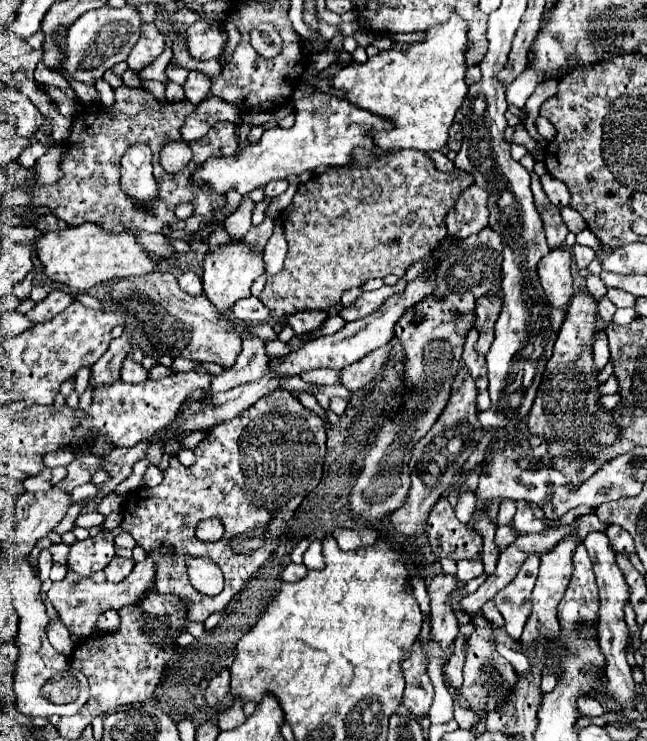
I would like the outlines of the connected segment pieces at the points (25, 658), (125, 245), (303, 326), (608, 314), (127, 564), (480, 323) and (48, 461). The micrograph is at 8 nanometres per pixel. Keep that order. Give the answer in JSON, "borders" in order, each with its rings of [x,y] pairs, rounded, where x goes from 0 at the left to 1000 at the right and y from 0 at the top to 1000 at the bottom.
{"borders":[[[[45,753],[39,758],[29,758],[20,767],[20,772],[11,775],[11,780],[17,783],[17,807],[29,826],[26,869],[32,877],[32,888],[26,893],[26,918],[20,926],[26,937],[26,958],[39,966],[63,966],[63,969],[83,964],[93,968],[111,966],[138,945],[138,923],[122,904],[110,901],[107,888],[88,880],[73,864],[70,845],[76,842],[76,831],[60,804],[63,783],[57,772],[48,767]]],[[[128,302],[119,308],[70,313],[54,324],[54,340],[66,356],[66,370],[79,381],[107,386],[122,394],[134,394],[147,383],[175,375],[221,372],[243,364],[243,354],[224,343],[224,337],[202,313],[190,310],[184,316],[165,316],[150,302]]],[[[456,421],[444,429],[444,435],[453,440],[459,453],[468,453],[468,451],[478,451],[481,445],[493,443],[505,426],[509,426],[505,421]]],[[[932,399],[926,405],[926,426],[929,426],[929,432],[941,437],[947,432],[947,424],[951,424],[951,410],[938,399]]],[[[175,753],[175,758],[162,767],[162,777],[196,777],[196,772],[202,772],[202,767],[206,767],[206,756]]],[[[743,399],[734,410],[734,426],[737,426],[737,435],[734,435],[734,443],[740,445],[740,459],[734,464],[734,470],[750,478],[753,470],[759,467],[759,459],[762,459],[762,437],[771,426],[771,402],[762,402],[762,399]]],[[[94,605],[88,610],[79,610],[70,615],[70,629],[85,632],[85,629],[107,629],[110,621],[116,618],[116,613],[107,605]]]]}

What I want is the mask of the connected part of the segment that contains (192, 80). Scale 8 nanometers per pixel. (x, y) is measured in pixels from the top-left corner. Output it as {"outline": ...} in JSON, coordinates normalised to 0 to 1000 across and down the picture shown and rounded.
{"outline":[[[295,94],[286,113],[286,132],[295,135],[298,140],[308,140],[311,135],[317,135],[323,130],[323,119],[326,119],[326,111],[320,105],[320,100],[314,97],[304,97],[304,94]]]}

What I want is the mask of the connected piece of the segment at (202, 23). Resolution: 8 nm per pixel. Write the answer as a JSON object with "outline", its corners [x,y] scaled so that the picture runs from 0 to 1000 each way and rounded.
{"outline":[[[311,24],[289,38],[289,67],[301,81],[335,78],[345,70],[351,49],[342,46],[342,30]]]}

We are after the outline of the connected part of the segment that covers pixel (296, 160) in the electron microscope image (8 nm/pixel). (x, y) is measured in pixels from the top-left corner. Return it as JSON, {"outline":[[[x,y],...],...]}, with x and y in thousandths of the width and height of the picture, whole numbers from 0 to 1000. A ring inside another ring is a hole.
{"outline":[[[456,119],[450,130],[450,140],[459,146],[456,167],[447,175],[422,173],[406,178],[403,189],[394,194],[385,194],[363,211],[345,211],[345,213],[320,213],[314,224],[308,224],[295,235],[295,248],[301,251],[323,251],[326,259],[345,262],[360,254],[372,265],[385,262],[394,254],[406,254],[419,243],[444,243],[447,238],[465,238],[468,232],[484,232],[496,224],[533,224],[543,216],[546,200],[580,200],[570,178],[604,173],[598,162],[558,148],[536,135],[524,135],[518,130],[505,130],[499,124],[484,127],[465,127],[462,119]]]}

